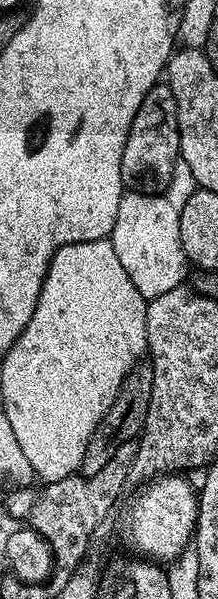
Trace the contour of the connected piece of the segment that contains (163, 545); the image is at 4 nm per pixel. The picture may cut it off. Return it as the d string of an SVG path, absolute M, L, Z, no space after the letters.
M167 474L154 479L135 493L139 494L131 500L130 507L126 510L126 534L130 537L131 544L142 553L139 555L159 564L170 564L191 545L198 524L198 495L195 487L190 487L190 482L186 478L189 477Z

